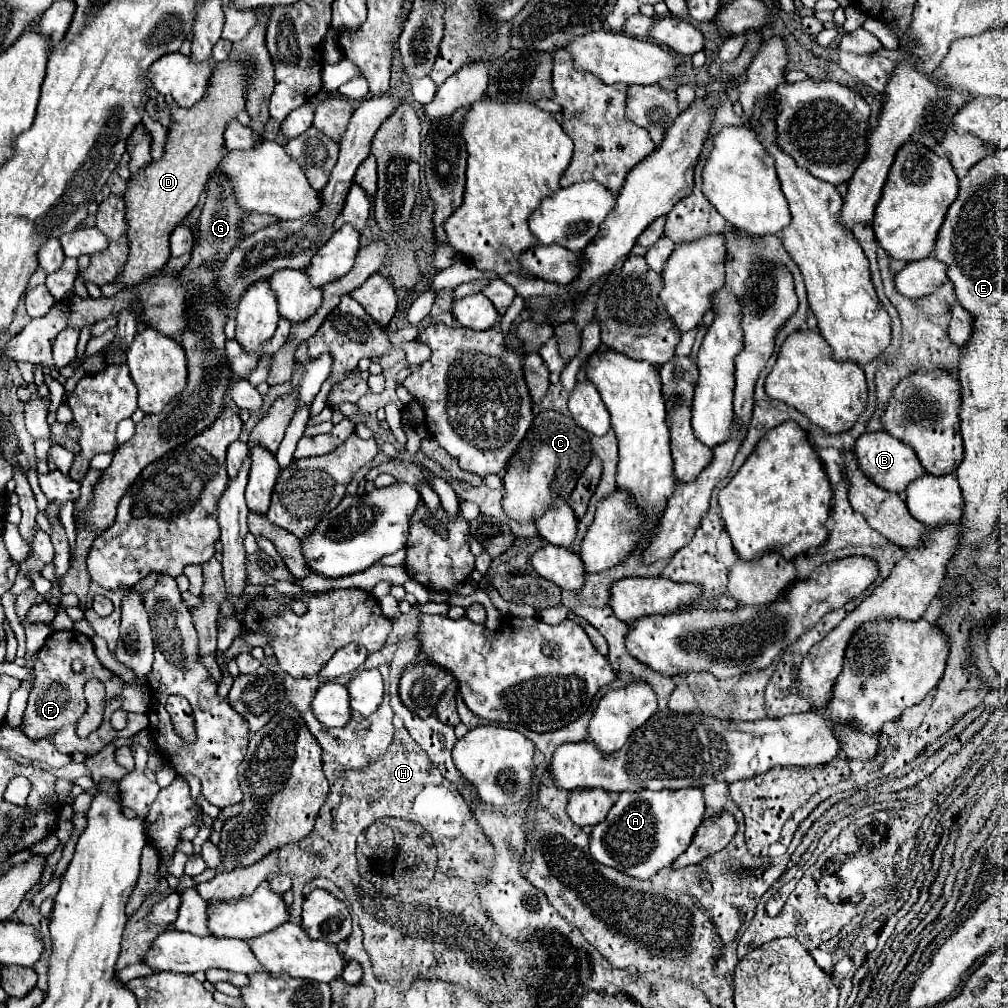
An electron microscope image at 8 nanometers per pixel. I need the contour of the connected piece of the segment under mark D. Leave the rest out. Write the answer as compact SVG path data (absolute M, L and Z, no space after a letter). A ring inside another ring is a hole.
M226 59L216 65L210 77L208 93L194 107L184 109L166 101L170 109L170 129L164 145L164 155L158 161L150 161L150 167L140 169L128 179L126 219L128 219L128 245L130 255L118 281L130 285L142 283L146 277L162 271L170 259L168 237L174 227L194 209L200 193L208 181L208 175L218 167L224 149L222 133L230 119L244 109L244 69L242 65Z

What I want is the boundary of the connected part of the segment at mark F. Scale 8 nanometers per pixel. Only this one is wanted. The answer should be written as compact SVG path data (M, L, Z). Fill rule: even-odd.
M54 631L50 633L50 637L46 639L44 647L38 653L38 663L34 665L36 671L36 679L34 679L34 687L30 691L28 697L28 707L24 711L22 717L22 731L24 735L32 741L40 741L48 737L54 737L55 747L60 753L66 755L74 755L76 751L84 753L84 755L94 755L98 753L106 743L114 741L116 737L134 737L138 731L142 731L144 727L148 727L148 717L146 715L138 715L138 713L128 713L128 725L122 731L114 731L110 725L110 717L114 711L118 711L122 707L120 703L120 693L122 693L122 679L118 675L114 675L112 671L108 671L96 657L94 653L94 645L90 641L90 637L78 633L78 631ZM80 659L84 665L82 673L74 673L72 671L72 661ZM96 677L106 685L106 711L104 711L104 721L102 725L90 733L88 737L78 737L76 733L76 723L82 719L82 715L86 713L86 699L84 699L84 683Z

